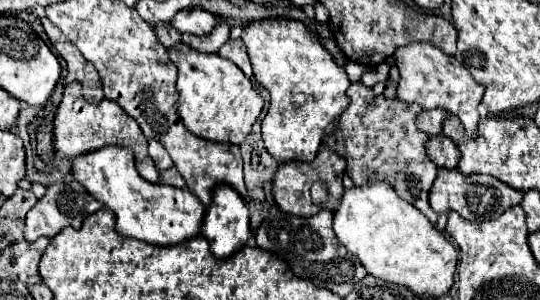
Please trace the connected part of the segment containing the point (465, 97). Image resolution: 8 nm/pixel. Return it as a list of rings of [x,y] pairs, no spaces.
[[[421,42],[421,44],[409,44],[395,52],[397,68],[401,72],[401,80],[397,86],[397,98],[409,104],[419,104],[425,110],[431,108],[443,108],[449,114],[459,116],[461,124],[467,130],[467,136],[475,136],[477,124],[479,124],[479,112],[477,106],[483,98],[485,86],[475,82],[473,76],[455,60],[455,56],[447,56],[439,48]]]

